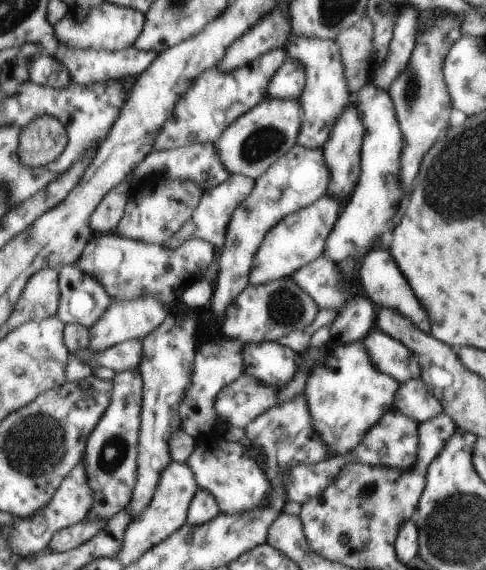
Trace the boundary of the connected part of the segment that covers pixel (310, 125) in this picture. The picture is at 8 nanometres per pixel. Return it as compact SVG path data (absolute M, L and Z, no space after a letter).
M298 36L298 38L290 38L283 49L287 52L287 56L298 60L306 70L306 89L300 98L303 116L299 144L308 148L323 148L331 139L336 122L344 115L354 98L348 88L340 46L334 40Z

